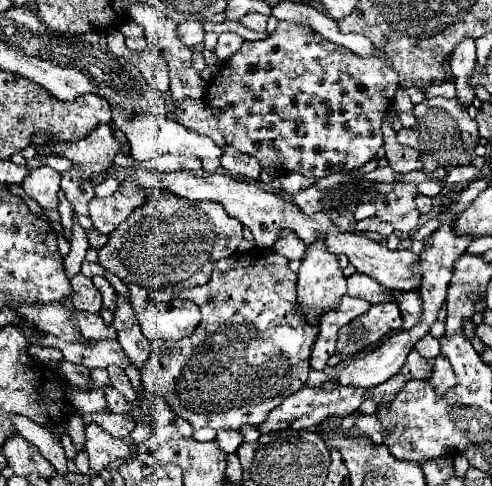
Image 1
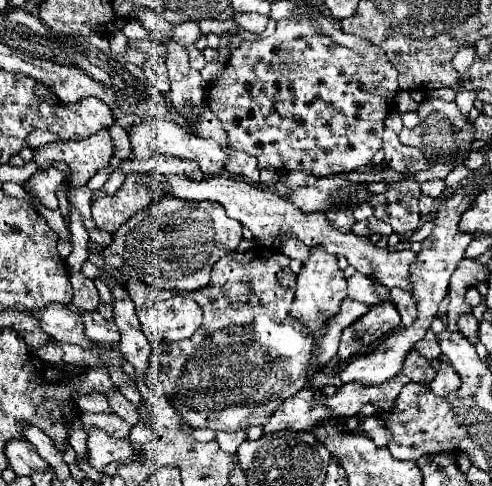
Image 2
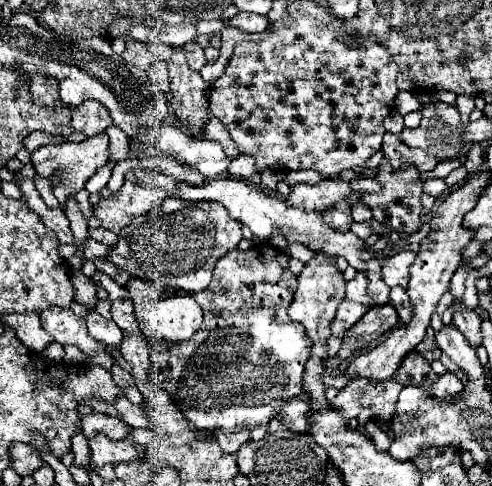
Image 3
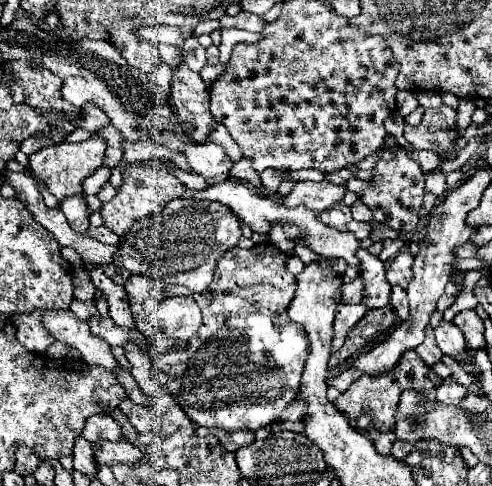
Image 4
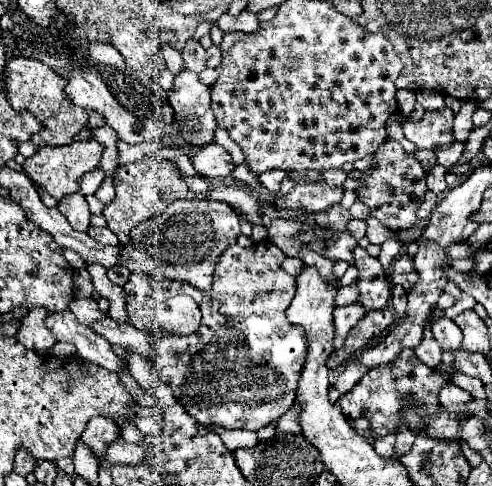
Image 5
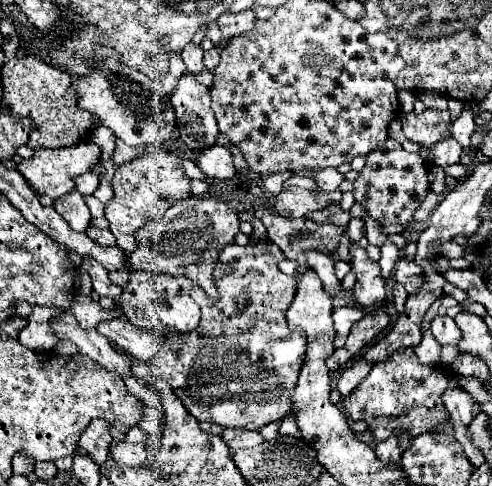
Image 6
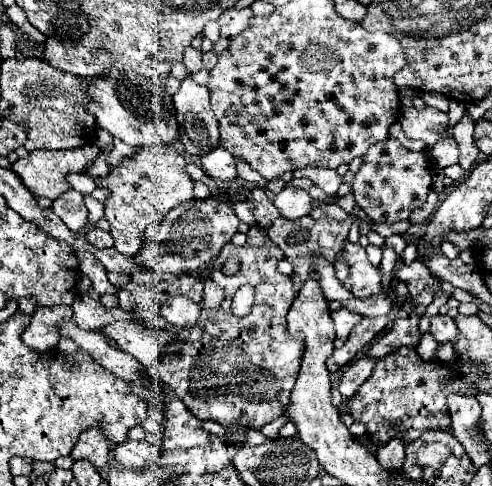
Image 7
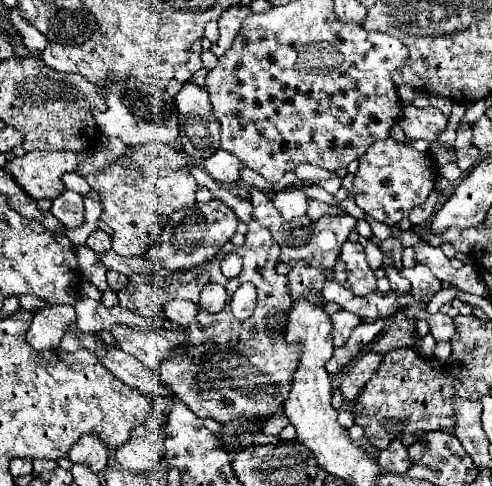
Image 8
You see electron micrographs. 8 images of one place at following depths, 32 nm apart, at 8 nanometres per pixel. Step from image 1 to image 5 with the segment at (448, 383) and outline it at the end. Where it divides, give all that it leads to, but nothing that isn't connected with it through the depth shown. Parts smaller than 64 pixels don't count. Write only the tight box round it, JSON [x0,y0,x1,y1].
[440,384,470,420]

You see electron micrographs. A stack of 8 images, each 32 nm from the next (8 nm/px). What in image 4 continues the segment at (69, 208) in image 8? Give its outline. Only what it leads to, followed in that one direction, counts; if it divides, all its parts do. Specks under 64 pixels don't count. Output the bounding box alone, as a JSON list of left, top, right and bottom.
[60,194,90,234]

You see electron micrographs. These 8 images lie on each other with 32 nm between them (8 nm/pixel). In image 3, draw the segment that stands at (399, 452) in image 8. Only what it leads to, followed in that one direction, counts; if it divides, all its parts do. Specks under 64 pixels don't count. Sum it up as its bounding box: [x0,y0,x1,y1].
[364,422,394,450]

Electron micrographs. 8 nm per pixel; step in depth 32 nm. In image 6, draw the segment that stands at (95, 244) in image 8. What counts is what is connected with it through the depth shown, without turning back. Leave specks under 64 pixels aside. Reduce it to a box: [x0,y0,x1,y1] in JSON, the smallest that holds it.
[86,226,116,246]

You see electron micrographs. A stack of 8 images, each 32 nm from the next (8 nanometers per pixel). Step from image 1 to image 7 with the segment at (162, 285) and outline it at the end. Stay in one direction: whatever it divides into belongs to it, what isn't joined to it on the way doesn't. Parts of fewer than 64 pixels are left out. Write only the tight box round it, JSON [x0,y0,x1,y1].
[134,198,240,308]

